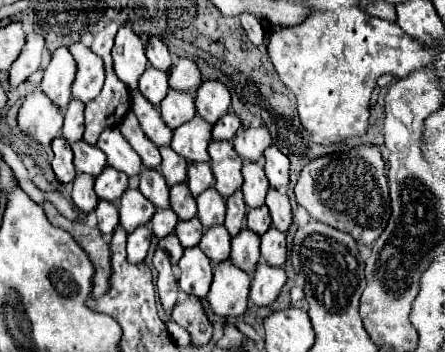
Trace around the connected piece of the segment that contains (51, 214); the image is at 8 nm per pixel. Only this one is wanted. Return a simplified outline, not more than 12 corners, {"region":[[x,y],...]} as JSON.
{"region":[[42,203],[54,227],[68,231],[88,253],[96,271],[92,297],[106,293],[110,279],[110,247],[98,229],[62,217]]}

